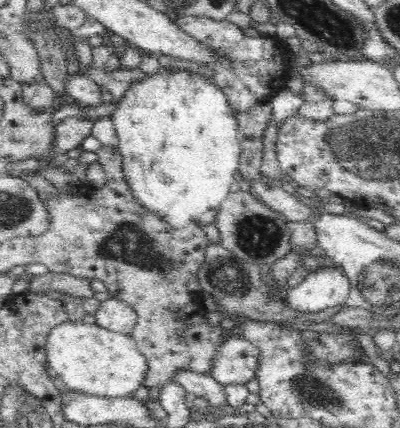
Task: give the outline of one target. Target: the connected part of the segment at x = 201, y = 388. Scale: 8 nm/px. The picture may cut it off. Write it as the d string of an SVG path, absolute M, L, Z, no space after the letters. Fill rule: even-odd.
M183 371L178 374L176 380L178 380L178 383L186 390L186 392L192 392L195 396L201 396L201 398L208 400L210 406L224 409L230 405L228 403L226 387L219 384L219 382L217 382L211 375Z

